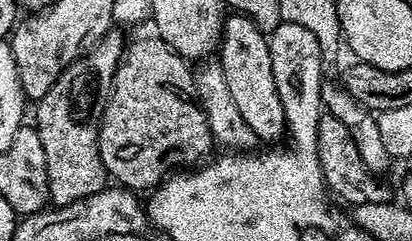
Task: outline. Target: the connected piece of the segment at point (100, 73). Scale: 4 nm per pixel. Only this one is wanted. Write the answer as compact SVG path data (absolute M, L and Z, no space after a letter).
M117 31L107 32L97 46L85 52L75 64L69 64L60 78L56 78L52 90L36 102L38 109L34 116L38 119L40 146L44 146L51 205L71 204L107 187L106 168L98 156L98 127L102 125L102 115L110 101L112 82L124 51L122 36Z

